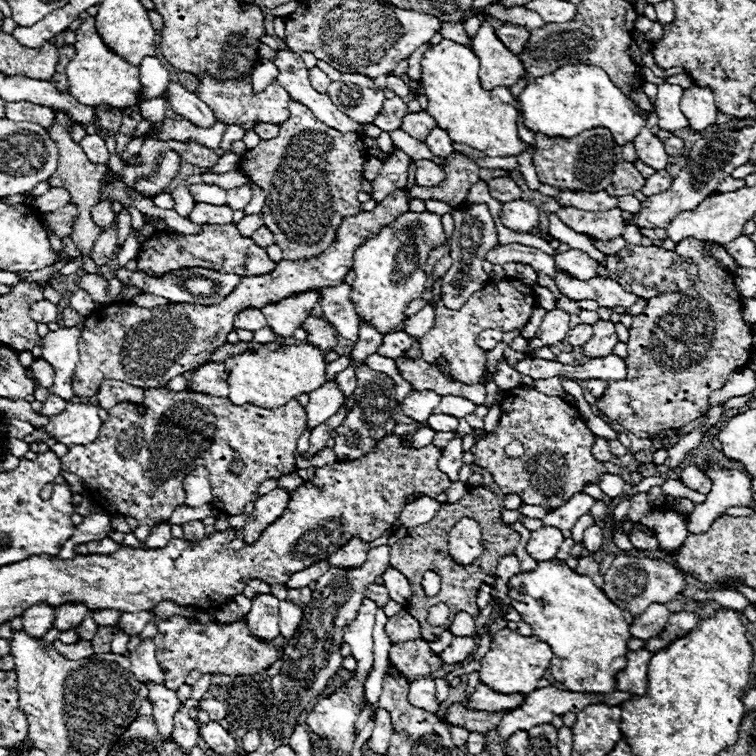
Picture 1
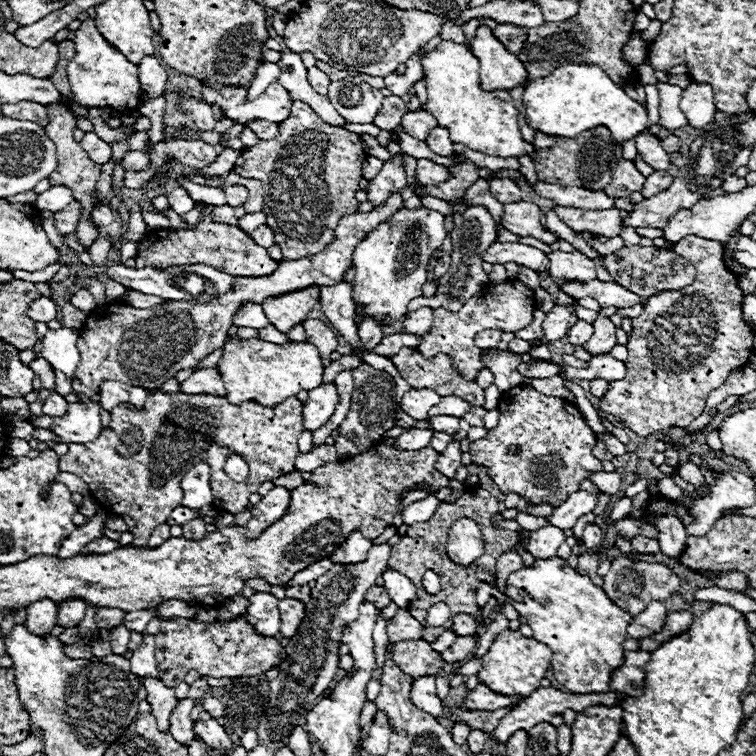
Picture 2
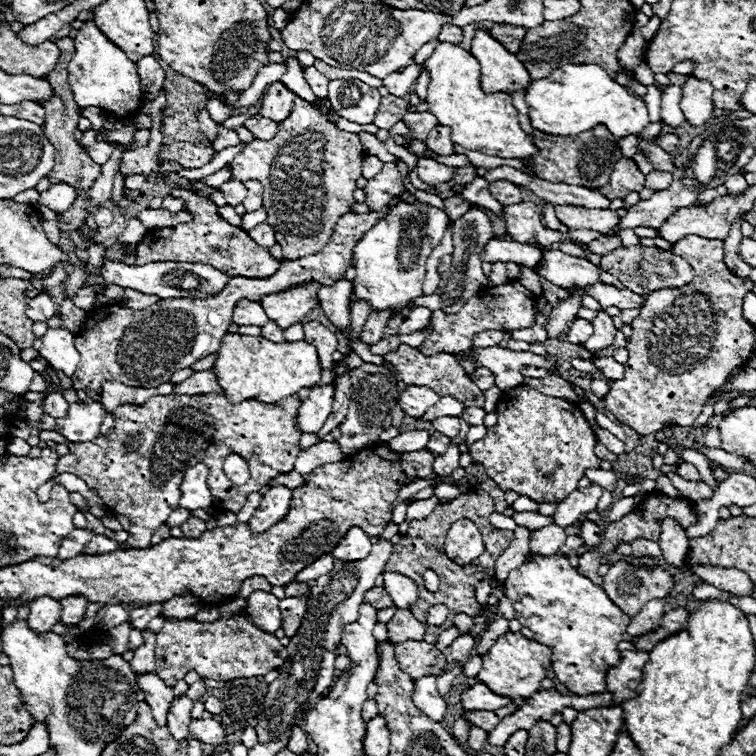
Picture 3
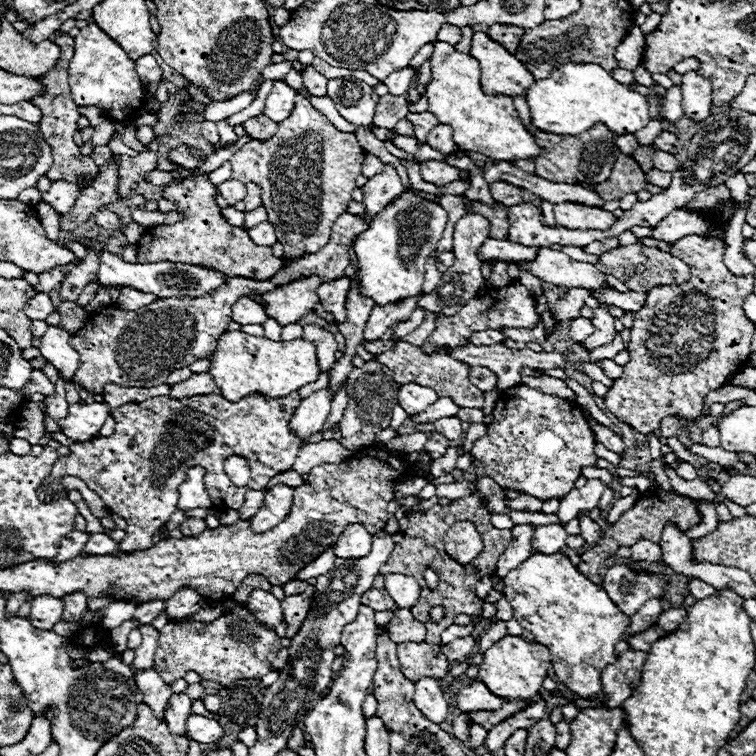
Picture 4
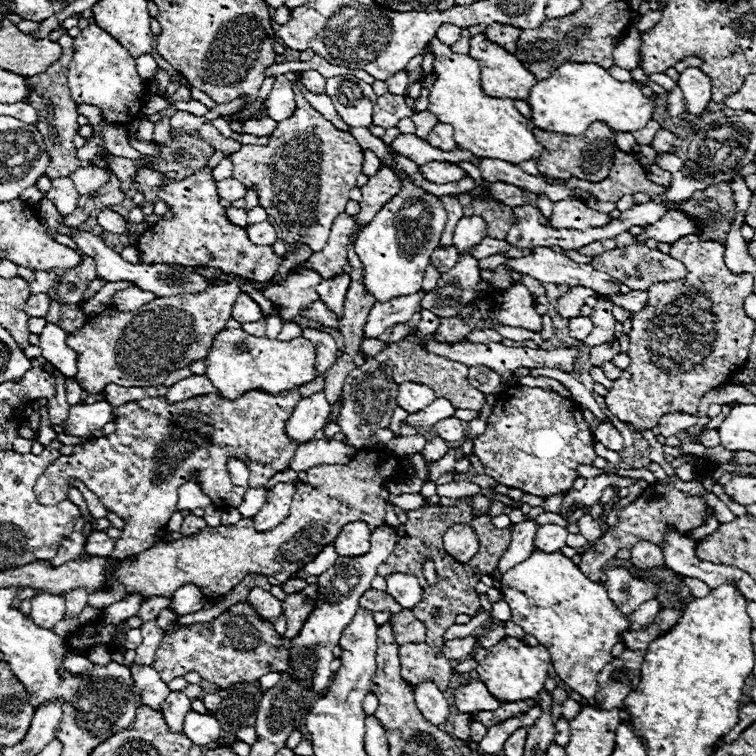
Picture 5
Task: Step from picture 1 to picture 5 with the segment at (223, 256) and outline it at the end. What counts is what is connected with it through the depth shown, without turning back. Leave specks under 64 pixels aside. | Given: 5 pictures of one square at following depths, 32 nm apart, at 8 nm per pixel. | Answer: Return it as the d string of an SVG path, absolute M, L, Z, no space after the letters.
M202 168L180 182L170 182L162 186L158 198L170 204L164 220L150 226L138 240L140 262L170 262L184 266L210 266L224 274L236 274L256 282L268 282L278 268L282 258L274 254L272 246L256 246L248 240L244 228L228 222L224 208L218 204L216 184L212 180L212 170Z

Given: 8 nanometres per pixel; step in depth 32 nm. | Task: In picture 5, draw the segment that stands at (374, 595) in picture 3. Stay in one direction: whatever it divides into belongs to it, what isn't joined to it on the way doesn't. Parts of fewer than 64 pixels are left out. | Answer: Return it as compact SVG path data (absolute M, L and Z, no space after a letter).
M366 590L366 594L362 594L360 598L360 606L372 612L392 612L392 614L402 610L402 606L398 606L398 602L394 602L394 598L390 598L390 594L382 590Z

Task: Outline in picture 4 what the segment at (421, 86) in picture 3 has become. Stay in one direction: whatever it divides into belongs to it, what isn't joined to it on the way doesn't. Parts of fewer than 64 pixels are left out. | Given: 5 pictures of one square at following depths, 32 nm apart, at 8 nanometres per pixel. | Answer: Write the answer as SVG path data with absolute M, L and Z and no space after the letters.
M429 59L425 61L418 69L418 80L416 82L417 90L421 96L426 93L426 87L431 80L431 70Z

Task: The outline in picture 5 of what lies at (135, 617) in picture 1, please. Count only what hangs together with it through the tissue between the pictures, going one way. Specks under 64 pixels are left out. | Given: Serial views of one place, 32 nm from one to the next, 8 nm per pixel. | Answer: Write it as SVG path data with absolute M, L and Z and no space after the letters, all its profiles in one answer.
M150 598L150 600L146 600L146 602L138 608L136 616L140 616L142 622L154 620L154 618L160 614L160 610L168 608L168 604L170 604L170 598Z

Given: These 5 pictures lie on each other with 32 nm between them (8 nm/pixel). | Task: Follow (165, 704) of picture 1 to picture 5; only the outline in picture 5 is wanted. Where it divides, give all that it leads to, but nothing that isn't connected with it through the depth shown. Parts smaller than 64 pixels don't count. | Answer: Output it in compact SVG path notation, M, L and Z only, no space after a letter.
M136 664L130 666L130 672L134 674L134 686L140 690L142 704L162 712L162 704L168 698L170 688L162 682L160 674L152 666L136 666Z

